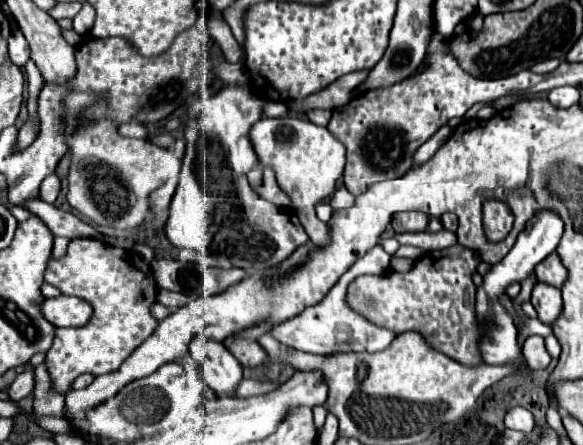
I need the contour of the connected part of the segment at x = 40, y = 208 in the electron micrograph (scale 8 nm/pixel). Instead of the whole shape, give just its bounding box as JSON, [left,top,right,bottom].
[24,198,100,238]

